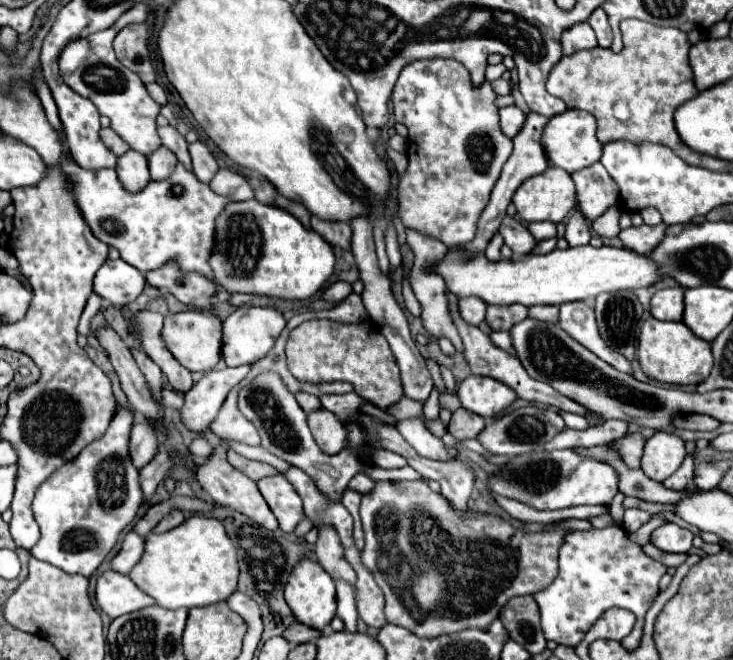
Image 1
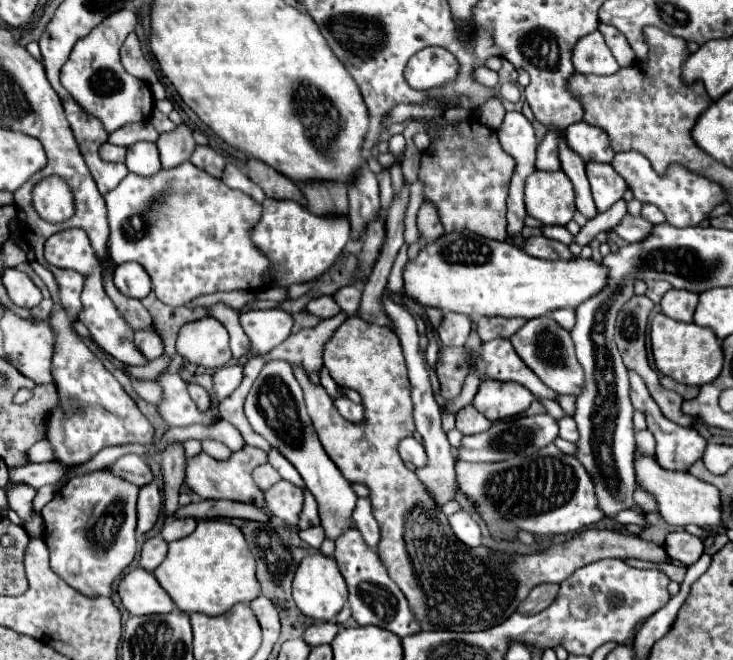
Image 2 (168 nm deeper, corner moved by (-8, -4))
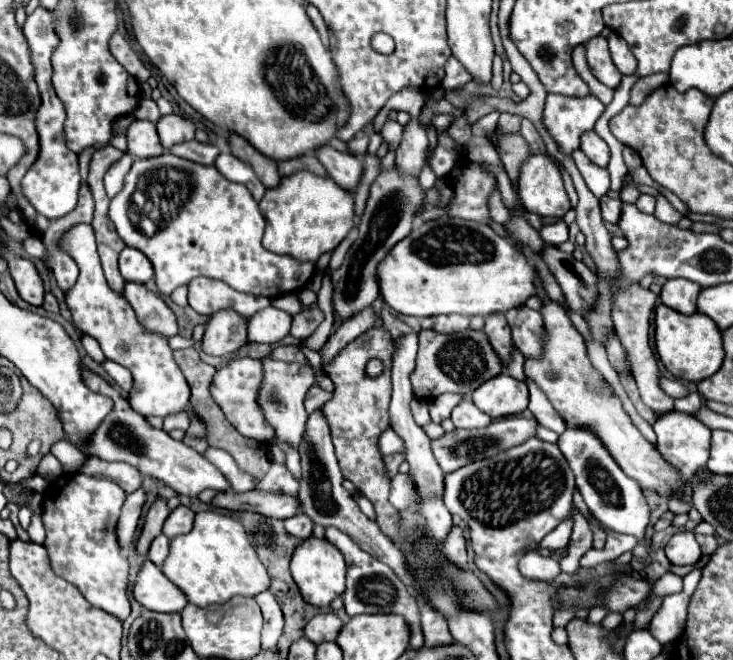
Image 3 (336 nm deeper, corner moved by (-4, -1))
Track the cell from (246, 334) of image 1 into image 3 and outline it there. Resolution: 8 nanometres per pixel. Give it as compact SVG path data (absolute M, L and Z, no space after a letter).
M268 306L248 318L248 340L250 342L280 342L292 326L292 316L284 310Z

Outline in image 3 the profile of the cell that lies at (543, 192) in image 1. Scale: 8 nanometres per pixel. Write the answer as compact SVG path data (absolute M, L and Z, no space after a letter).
M534 154L520 170L520 198L528 212L562 218L570 210L560 168L548 154Z

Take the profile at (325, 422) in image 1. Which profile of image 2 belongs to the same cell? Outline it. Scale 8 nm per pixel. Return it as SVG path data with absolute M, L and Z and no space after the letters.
M354 315L346 319L328 339L324 349L324 365L338 385L360 393L366 423L348 423L336 411L326 391L322 387L314 387L308 381L308 375L298 371L296 379L304 389L308 415L316 427L324 451L344 473L344 477L370 487L372 513L382 533L378 557L388 569L390 579L408 599L410 611L416 615L420 629L490 629L508 619L516 605L524 601L536 585L562 583L578 567L604 557L636 557L652 563L670 563L666 551L658 543L596 527L588 527L564 543L552 543L550 547L530 555L500 555L498 551L482 545L464 547L464 543L456 539L442 509L436 507L432 495L428 495L428 489L420 483L420 479L416 479L414 471L404 467L396 451L398 441L414 431L406 363L398 337L390 331L390 327L372 325Z

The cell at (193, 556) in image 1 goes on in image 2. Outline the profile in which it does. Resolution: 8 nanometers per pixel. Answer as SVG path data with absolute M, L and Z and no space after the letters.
M204 519L198 521L198 527L194 533L180 541L172 541L168 545L168 555L164 563L154 571L156 581L160 587L170 595L174 605L180 611L186 613L208 613L208 615L222 615L236 603L248 603L260 595L260 585L256 581L256 563L248 549L248 543L242 535L242 531L224 521L224 519Z

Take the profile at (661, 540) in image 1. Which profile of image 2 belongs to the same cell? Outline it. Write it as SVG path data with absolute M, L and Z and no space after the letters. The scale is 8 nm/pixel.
M674 531L668 533L664 541L664 549L672 561L680 561L682 565L692 565L704 553L704 543L702 539L686 531Z

